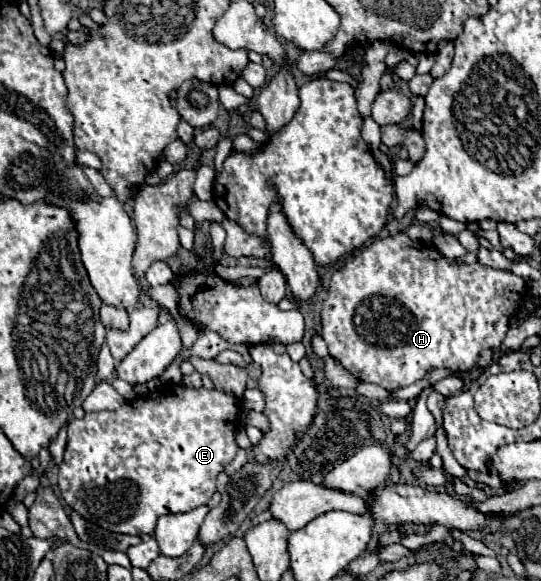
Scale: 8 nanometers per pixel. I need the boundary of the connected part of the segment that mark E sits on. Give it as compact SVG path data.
M184 385L160 387L150 395L124 403L116 411L86 413L84 419L68 423L68 445L58 473L58 487L66 505L112 533L152 535L156 519L168 513L188 513L206 505L216 491L216 475L234 459L238 445L234 431L238 427L240 401L222 391L188 389Z

